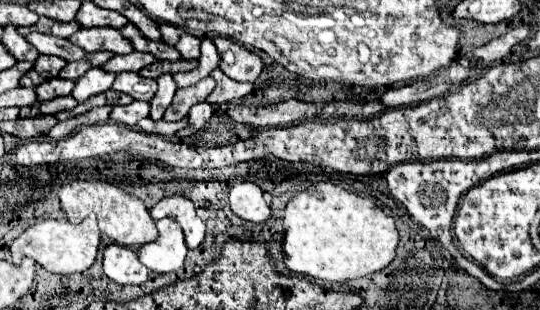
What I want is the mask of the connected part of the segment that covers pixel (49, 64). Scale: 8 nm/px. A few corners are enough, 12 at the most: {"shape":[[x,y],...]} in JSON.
{"shape":[[39,55],[21,77],[21,87],[37,87],[55,79],[63,59]]}

